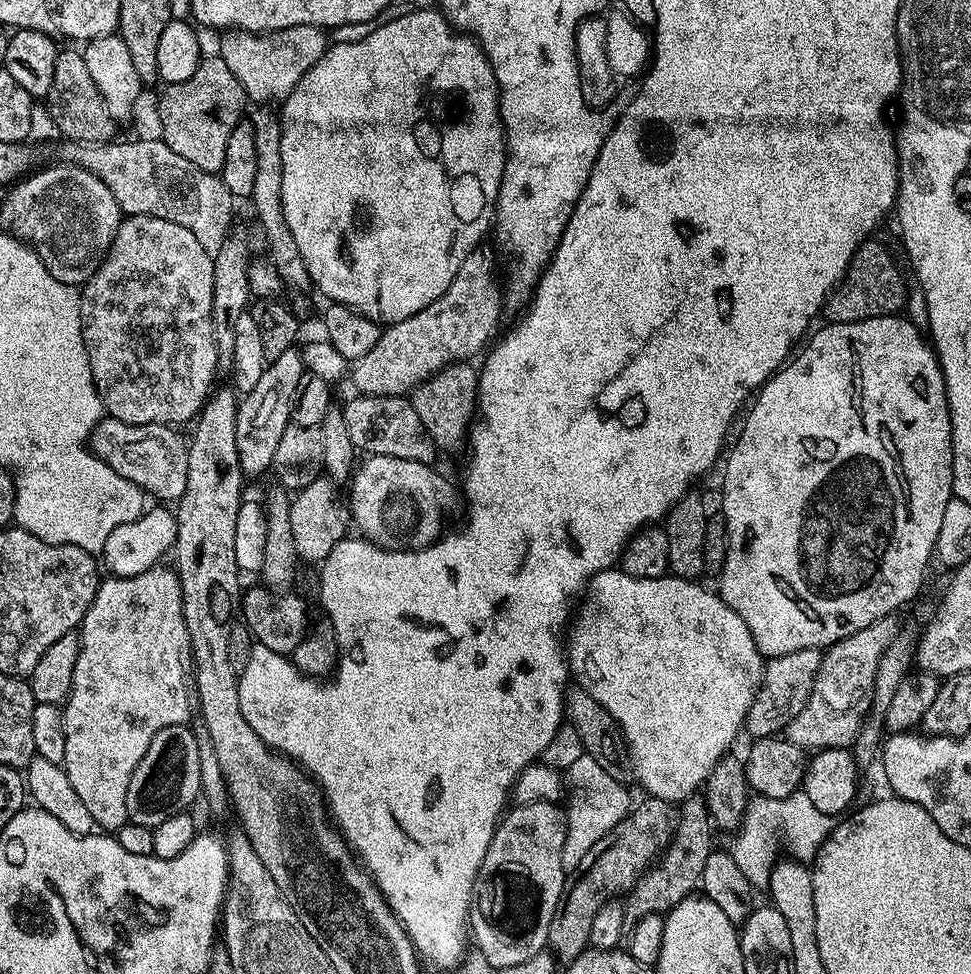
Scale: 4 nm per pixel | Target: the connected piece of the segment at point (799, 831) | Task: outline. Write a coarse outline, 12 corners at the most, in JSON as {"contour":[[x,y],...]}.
{"contour":[[802,790],[756,798],[730,845],[753,889],[776,855],[815,861],[833,827]]}

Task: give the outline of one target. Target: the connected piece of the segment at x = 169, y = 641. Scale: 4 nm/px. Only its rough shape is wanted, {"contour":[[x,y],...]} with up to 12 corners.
{"contour":[[180,578],[101,579],[62,767],[95,825],[190,720]]}

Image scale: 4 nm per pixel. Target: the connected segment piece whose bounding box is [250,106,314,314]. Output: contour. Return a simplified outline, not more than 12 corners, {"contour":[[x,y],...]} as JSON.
{"contour":[[271,107],[250,112],[256,207],[267,259],[297,313],[314,285],[282,210],[282,130]]}

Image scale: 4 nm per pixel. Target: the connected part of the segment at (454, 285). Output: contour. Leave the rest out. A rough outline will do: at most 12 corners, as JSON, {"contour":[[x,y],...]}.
{"contour":[[474,251],[442,298],[381,331],[357,393],[404,396],[485,351],[500,320]]}

